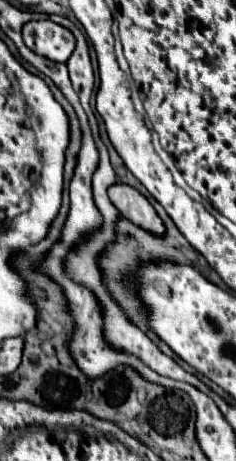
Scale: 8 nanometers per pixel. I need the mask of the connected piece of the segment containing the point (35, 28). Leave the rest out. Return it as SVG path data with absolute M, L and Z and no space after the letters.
M33 20L25 24L23 40L33 52L57 62L67 62L75 50L75 36L51 20Z

